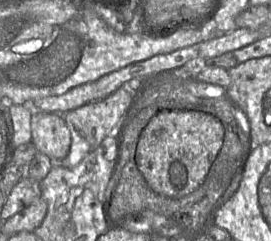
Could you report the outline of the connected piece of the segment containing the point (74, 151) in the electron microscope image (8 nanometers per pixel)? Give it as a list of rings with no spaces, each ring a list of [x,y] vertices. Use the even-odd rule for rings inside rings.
[[[141,79],[130,80],[125,82],[121,87],[107,97],[89,102],[66,112],[63,117],[71,133],[70,151],[63,162],[56,163],[55,165],[72,168],[76,166],[88,153],[98,149],[106,136],[112,135],[115,137],[118,129],[121,128],[121,125],[125,120],[122,120],[122,118],[131,106],[140,84]]]

